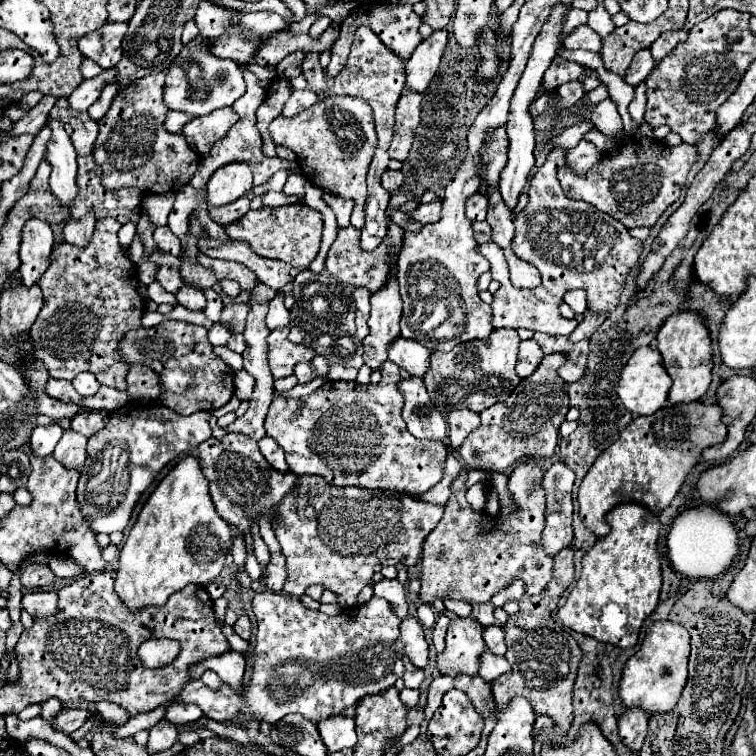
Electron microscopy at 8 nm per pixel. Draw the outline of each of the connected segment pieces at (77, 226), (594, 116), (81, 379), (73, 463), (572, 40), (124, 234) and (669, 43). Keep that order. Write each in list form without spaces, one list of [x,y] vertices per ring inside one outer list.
[[[83,215],[83,219],[69,219],[63,229],[65,241],[77,247],[85,247],[93,235],[93,227],[95,227],[95,215]]]
[[[605,99],[599,105],[595,105],[595,109],[591,113],[591,121],[607,137],[615,137],[615,133],[623,129],[621,117],[619,117],[617,107],[615,107],[615,103],[611,99]]]
[[[89,371],[87,373],[79,373],[75,379],[73,379],[73,387],[81,393],[81,395],[95,395],[97,389],[99,389],[99,381],[95,379],[95,375],[91,375]]]
[[[65,429],[63,437],[59,439],[53,457],[59,463],[65,463],[67,469],[81,469],[87,459],[87,437],[75,433],[73,429]]]
[[[581,25],[573,35],[565,39],[565,49],[585,49],[585,51],[601,51],[601,37],[589,29],[587,25]]]
[[[127,223],[121,227],[118,233],[118,239],[123,249],[129,249],[134,236],[136,234],[136,225],[134,223]]]
[[[671,31],[671,33],[663,33],[653,45],[651,45],[651,55],[653,55],[653,59],[655,61],[661,61],[661,59],[665,59],[675,47],[677,47],[677,43],[681,43],[681,41],[685,41],[687,39],[687,31]]]

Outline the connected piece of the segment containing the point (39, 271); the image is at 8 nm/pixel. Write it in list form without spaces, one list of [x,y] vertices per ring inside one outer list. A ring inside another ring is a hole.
[[[29,219],[23,227],[23,241],[21,241],[21,267],[19,275],[25,287],[35,285],[41,275],[47,271],[53,249],[53,231],[47,221],[41,219]]]

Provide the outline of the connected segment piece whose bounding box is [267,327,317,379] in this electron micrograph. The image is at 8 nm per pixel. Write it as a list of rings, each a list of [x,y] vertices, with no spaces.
[[[275,329],[271,331],[267,343],[269,343],[269,367],[275,379],[283,379],[293,375],[293,367],[301,361],[311,361],[317,353],[311,351],[311,347],[303,347],[297,343],[291,343],[287,339],[287,331],[285,329]]]

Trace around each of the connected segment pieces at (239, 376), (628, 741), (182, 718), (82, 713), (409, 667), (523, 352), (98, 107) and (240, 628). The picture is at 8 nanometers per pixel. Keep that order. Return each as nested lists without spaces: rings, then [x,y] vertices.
[[[247,371],[235,373],[235,395],[239,401],[251,401],[251,391],[255,387],[255,379],[247,375]]]
[[[629,709],[619,717],[619,735],[627,749],[639,755],[647,735],[647,715],[643,709]]]
[[[173,703],[163,715],[163,719],[167,719],[169,723],[175,723],[175,725],[195,723],[199,717],[203,717],[203,711],[195,705],[187,705],[187,703]]]
[[[63,709],[55,721],[53,721],[53,727],[57,731],[63,731],[65,735],[71,735],[73,731],[77,731],[79,727],[83,727],[83,723],[91,717],[91,711],[85,711],[85,709]]]
[[[403,657],[403,663],[405,663],[405,675],[403,675],[403,683],[405,683],[405,687],[419,689],[421,681],[423,681],[423,671],[417,669],[417,667],[413,667],[413,663],[411,663],[407,657]]]
[[[529,339],[529,341],[521,341],[519,345],[519,361],[517,361],[517,375],[521,379],[529,377],[541,363],[543,359],[543,351],[541,347],[535,343],[535,339]]]
[[[107,85],[107,87],[103,89],[101,97],[99,97],[91,107],[89,107],[89,115],[91,115],[93,121],[99,121],[99,119],[109,111],[115,93],[117,93],[117,87],[115,87],[115,85]]]
[[[243,615],[243,617],[239,617],[239,621],[233,625],[233,629],[245,639],[245,641],[249,641],[251,639],[251,621],[249,621],[249,617],[247,615]]]

